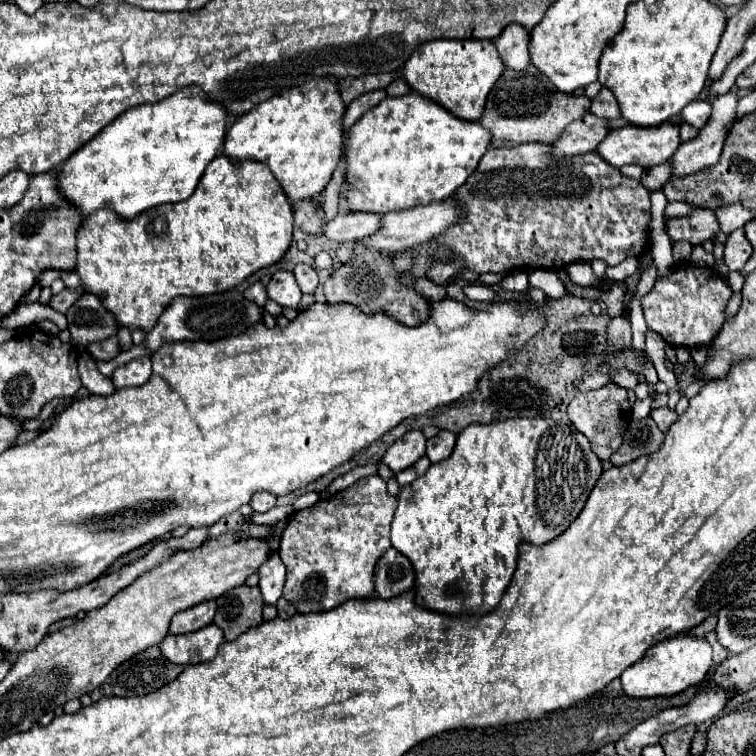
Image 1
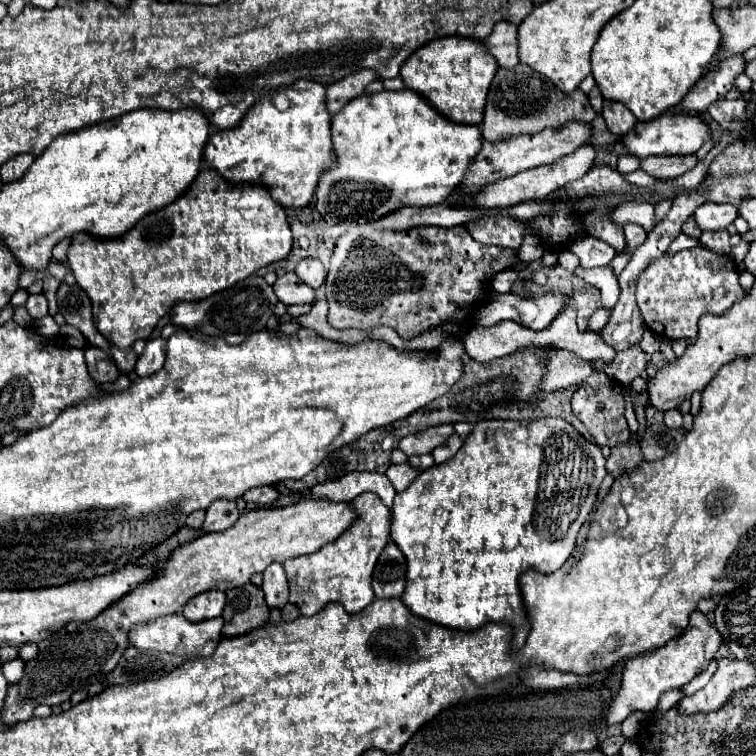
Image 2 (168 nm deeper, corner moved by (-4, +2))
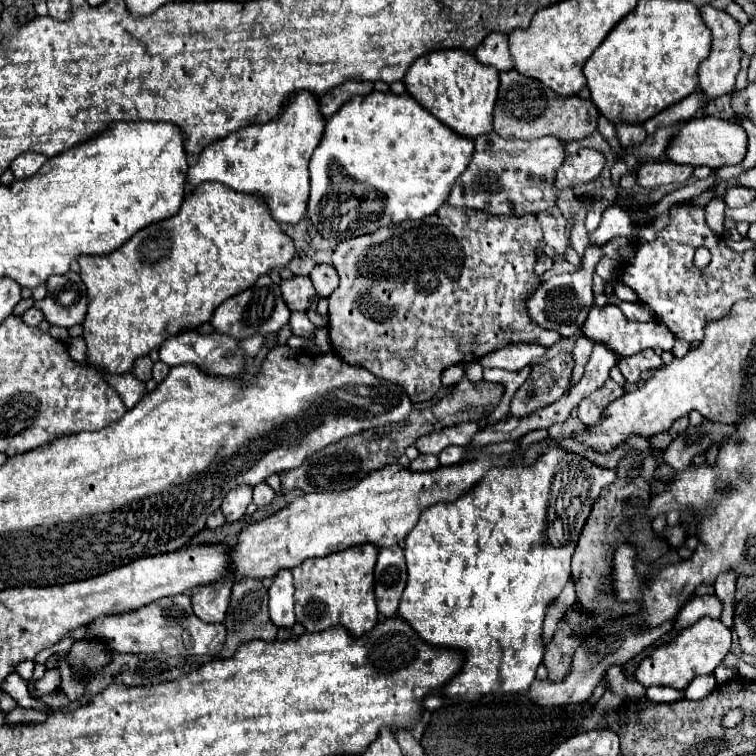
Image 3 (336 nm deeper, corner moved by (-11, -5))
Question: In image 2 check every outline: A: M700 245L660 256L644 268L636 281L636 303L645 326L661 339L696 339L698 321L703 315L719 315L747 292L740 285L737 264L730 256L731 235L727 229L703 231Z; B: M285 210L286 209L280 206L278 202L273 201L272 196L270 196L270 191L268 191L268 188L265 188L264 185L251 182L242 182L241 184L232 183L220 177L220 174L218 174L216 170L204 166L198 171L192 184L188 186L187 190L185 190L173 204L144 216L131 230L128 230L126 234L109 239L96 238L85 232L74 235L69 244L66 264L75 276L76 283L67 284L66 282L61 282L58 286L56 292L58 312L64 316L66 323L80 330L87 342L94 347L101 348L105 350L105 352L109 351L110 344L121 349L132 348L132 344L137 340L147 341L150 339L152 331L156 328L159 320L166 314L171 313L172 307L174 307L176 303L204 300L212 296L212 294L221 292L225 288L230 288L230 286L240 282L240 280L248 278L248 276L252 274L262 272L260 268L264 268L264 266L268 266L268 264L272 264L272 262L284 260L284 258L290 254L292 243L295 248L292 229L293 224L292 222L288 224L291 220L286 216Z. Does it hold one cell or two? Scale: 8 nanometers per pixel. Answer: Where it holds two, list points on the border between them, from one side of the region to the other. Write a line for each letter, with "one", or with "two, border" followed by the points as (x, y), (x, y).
A: two, border (700, 245), (717, 253), (729, 255)
B: two, border (76, 283), (90, 300), (95, 329), (109, 344)

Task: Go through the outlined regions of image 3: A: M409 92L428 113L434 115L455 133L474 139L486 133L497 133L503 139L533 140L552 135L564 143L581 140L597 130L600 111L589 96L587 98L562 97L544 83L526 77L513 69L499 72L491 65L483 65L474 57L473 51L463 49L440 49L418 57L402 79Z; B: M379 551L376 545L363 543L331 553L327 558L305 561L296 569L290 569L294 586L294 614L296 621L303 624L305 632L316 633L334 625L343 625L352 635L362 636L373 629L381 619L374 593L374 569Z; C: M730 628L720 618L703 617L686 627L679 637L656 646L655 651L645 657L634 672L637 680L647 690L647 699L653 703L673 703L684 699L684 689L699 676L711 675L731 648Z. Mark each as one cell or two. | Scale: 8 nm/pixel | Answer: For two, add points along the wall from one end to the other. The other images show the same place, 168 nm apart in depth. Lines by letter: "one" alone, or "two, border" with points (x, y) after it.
A: two, border (500, 72), (497, 96), (493, 108), (493, 131)
B: one
C: two, border (646, 688), (662, 686), (683, 690)

